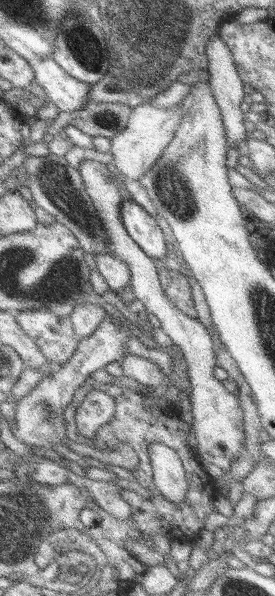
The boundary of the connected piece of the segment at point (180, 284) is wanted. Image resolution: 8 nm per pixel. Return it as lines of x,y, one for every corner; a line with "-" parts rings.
163,267
159,269
159,278
164,293
172,301
172,304
186,316
198,320
188,278
181,272
170,271

